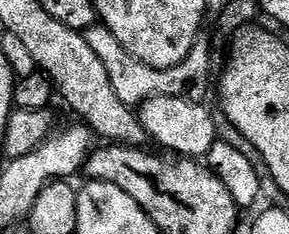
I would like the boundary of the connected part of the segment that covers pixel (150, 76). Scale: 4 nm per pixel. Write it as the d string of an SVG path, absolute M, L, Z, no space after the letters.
M103 25L92 27L83 34L87 45L91 45L91 49L99 56L99 61L103 61L111 86L124 104L139 107L157 96L175 97L200 104L205 101L211 77L211 59L204 45L194 47L193 52L179 65L167 70L157 70L151 69L137 57L131 57L131 53L127 53L127 49L119 45L119 37L115 37L115 33L111 33Z

